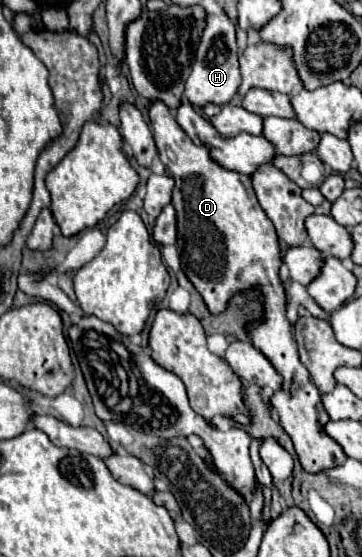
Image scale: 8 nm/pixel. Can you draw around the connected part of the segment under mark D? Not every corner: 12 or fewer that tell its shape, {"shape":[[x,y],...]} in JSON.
{"shape":[[150,103],[176,247],[214,315],[258,287],[246,337],[308,473],[346,461],[298,359],[282,257],[250,177]]}

